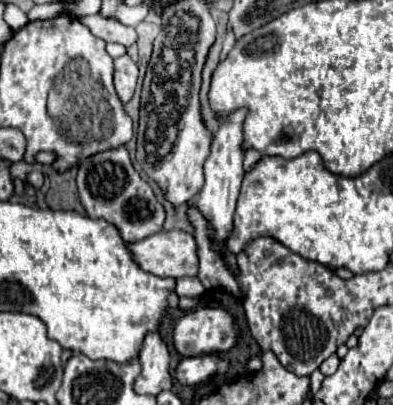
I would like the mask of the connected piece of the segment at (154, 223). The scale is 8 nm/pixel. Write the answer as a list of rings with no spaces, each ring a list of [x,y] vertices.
[[[125,146],[93,154],[91,158],[85,158],[83,162],[79,162],[77,188],[79,188],[79,200],[87,216],[103,218],[111,222],[121,232],[125,242],[137,242],[137,240],[143,240],[145,236],[151,236],[163,230],[165,210],[155,200],[151,186],[145,180],[141,180],[139,172],[133,168]]]

